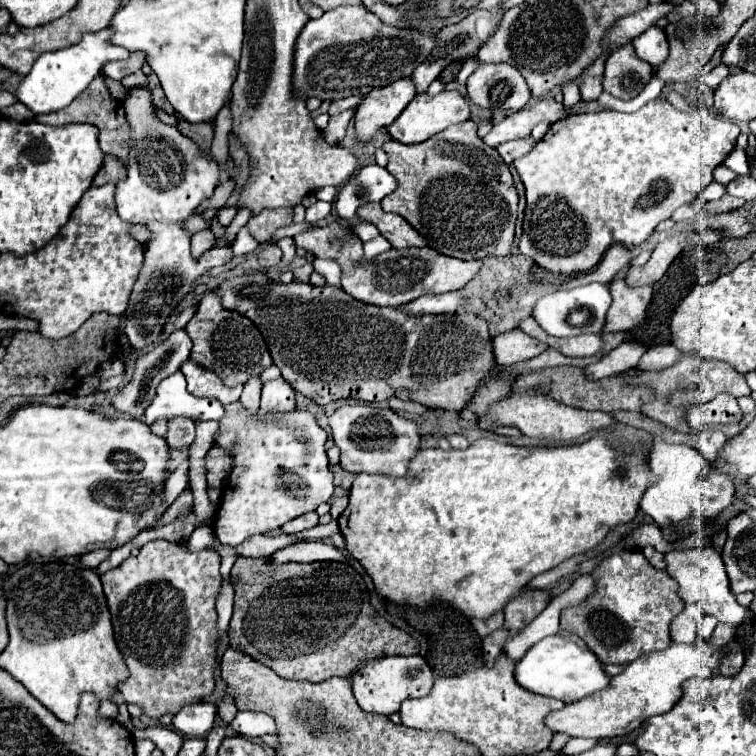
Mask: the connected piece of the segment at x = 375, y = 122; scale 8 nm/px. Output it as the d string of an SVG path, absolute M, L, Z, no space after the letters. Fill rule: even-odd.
M411 78L397 80L385 88L369 92L357 106L355 114L355 138L359 142L369 142L375 132L389 126L413 100L415 84Z

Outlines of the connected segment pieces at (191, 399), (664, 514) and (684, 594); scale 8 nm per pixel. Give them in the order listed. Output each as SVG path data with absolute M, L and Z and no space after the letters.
M175 372L173 376L167 376L157 386L157 394L149 402L149 408L145 410L145 424L153 424L157 418L175 418L175 416L187 416L187 418L201 418L201 420L219 420L225 414L223 406L213 398L197 398L187 392L185 388L185 376L181 372Z
M655 438L655 448L651 452L649 466L651 466L651 472L655 472L655 476L659 480L655 484L651 484L647 488L647 492L643 494L641 510L647 512L657 522L657 526L663 532L663 538L669 544L675 544L677 542L675 526L687 522L693 516L693 508L689 504L689 492L687 492L687 486L691 486L691 484L687 482L687 478L699 478L703 474L703 470L707 468L707 462L689 444L665 444L661 438Z
M710 547L675 549L665 554L665 560L667 560L667 572L679 584L679 596L683 602L697 602L703 606L707 614L715 616L719 622L733 626L741 626L745 616L751 614L749 608L735 602L719 550Z

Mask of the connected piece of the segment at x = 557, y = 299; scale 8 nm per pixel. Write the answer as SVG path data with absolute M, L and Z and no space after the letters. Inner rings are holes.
M593 282L593 284L587 284L587 286L577 286L573 290L557 290L553 294L547 294L543 296L537 306L533 308L533 318L539 322L539 326L551 334L551 336L557 336L557 338L571 338L571 336L579 336L579 334L587 334L587 332L593 332L593 334L601 334L603 332L603 324L605 324L605 314L607 314L607 308L611 306L611 294L609 294L609 288L599 284L599 282ZM587 308L591 312L591 324L585 324L585 326L571 326L567 322L569 314L575 312L575 310L583 310Z

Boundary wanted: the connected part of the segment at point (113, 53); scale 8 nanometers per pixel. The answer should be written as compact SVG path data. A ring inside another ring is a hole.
M105 28L95 34L85 34L79 44L73 44L65 50L41 54L33 64L31 72L23 76L23 82L19 84L19 90L15 94L17 100L23 102L35 114L49 114L69 106L91 84L91 80L97 74L101 74L103 64L113 60L127 60L131 56L129 50L121 46L113 46L111 36L113 36L113 30Z

